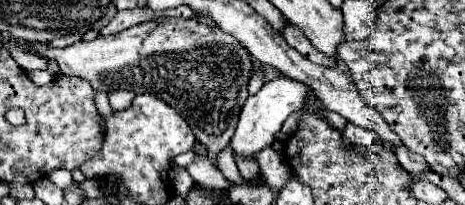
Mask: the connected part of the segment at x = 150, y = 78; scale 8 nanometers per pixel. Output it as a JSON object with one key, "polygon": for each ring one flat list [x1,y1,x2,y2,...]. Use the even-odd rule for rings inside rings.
{"polygon":[[162,18,162,20,152,20,146,24,138,24,132,28,126,28,118,34,110,36,98,36,96,40,80,40,72,46,66,48,54,48,50,44,38,44,38,42,20,42,16,40,16,48,40,56,48,62,56,62,60,72,66,76,82,76,92,84,92,88,102,90,102,92,114,92,114,90,132,90,136,94,150,92,162,100,166,100,182,118,188,122,192,128,194,136,208,146,210,158,216,162,216,154,224,150,236,130,238,122,238,112,242,104,248,98,248,76,252,68,252,58,250,54,236,44,236,40,222,32,220,28,210,28,204,24,198,24,196,20,186,20,186,18]]}

